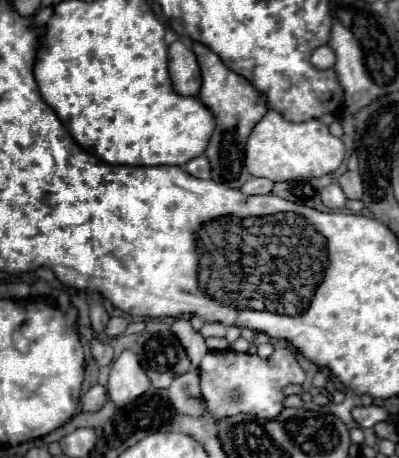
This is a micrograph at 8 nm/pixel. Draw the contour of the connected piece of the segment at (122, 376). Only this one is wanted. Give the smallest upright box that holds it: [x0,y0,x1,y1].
[109,351,151,407]

